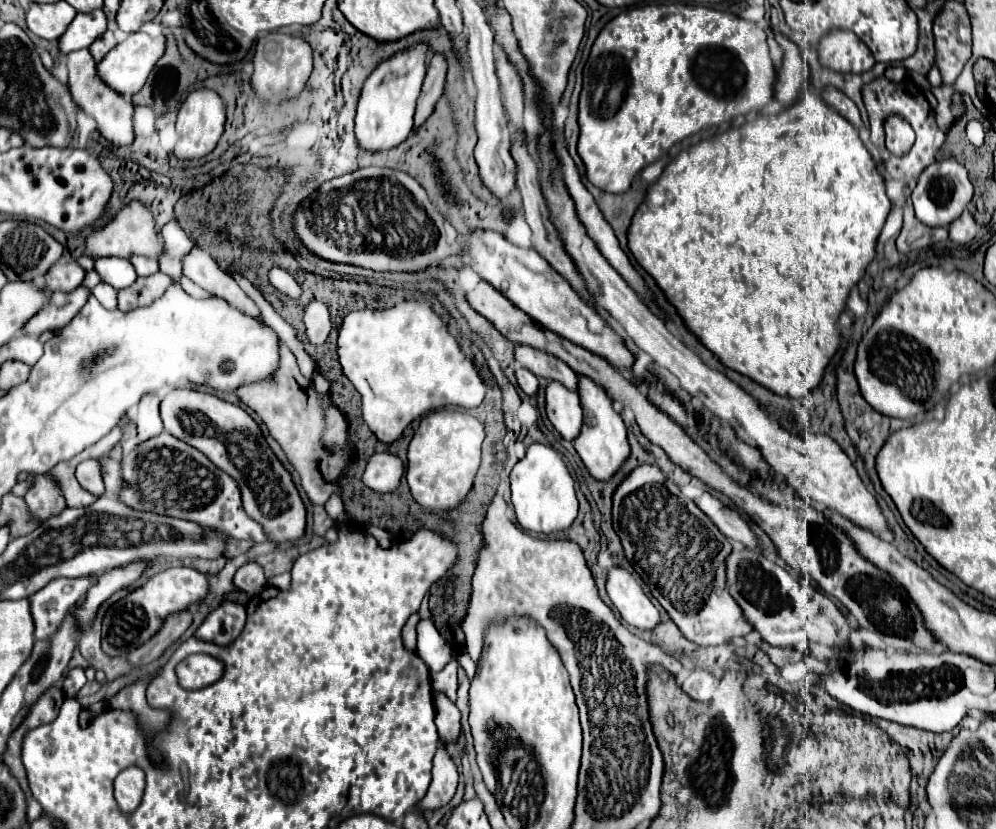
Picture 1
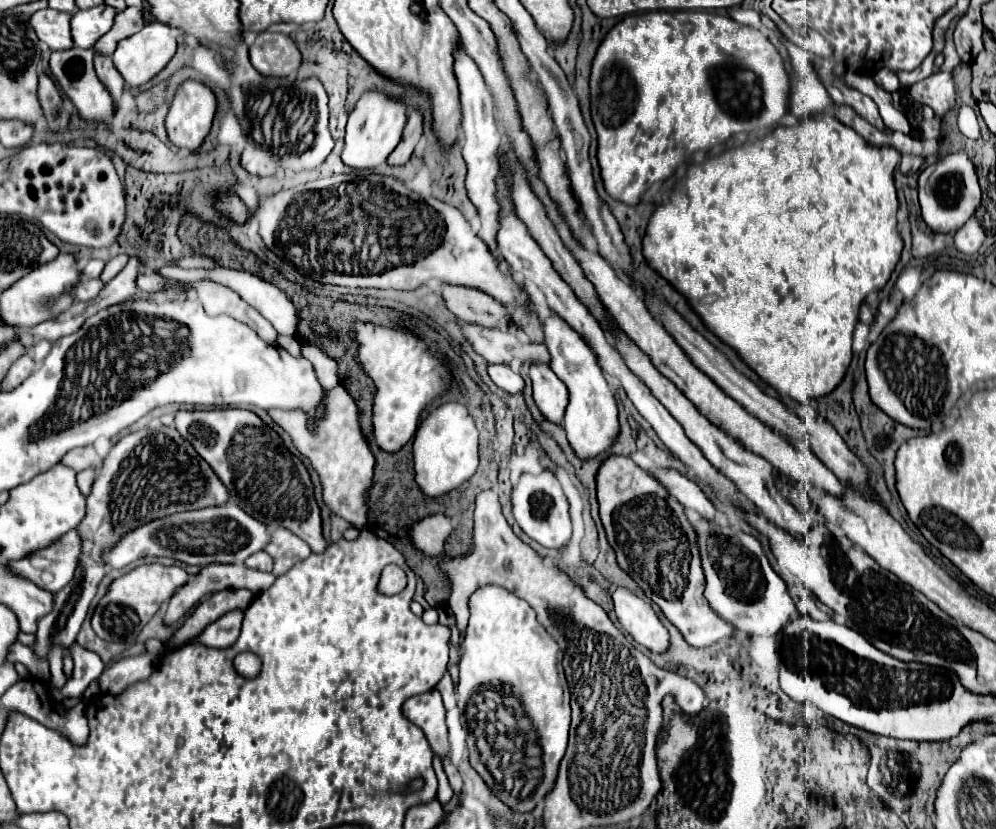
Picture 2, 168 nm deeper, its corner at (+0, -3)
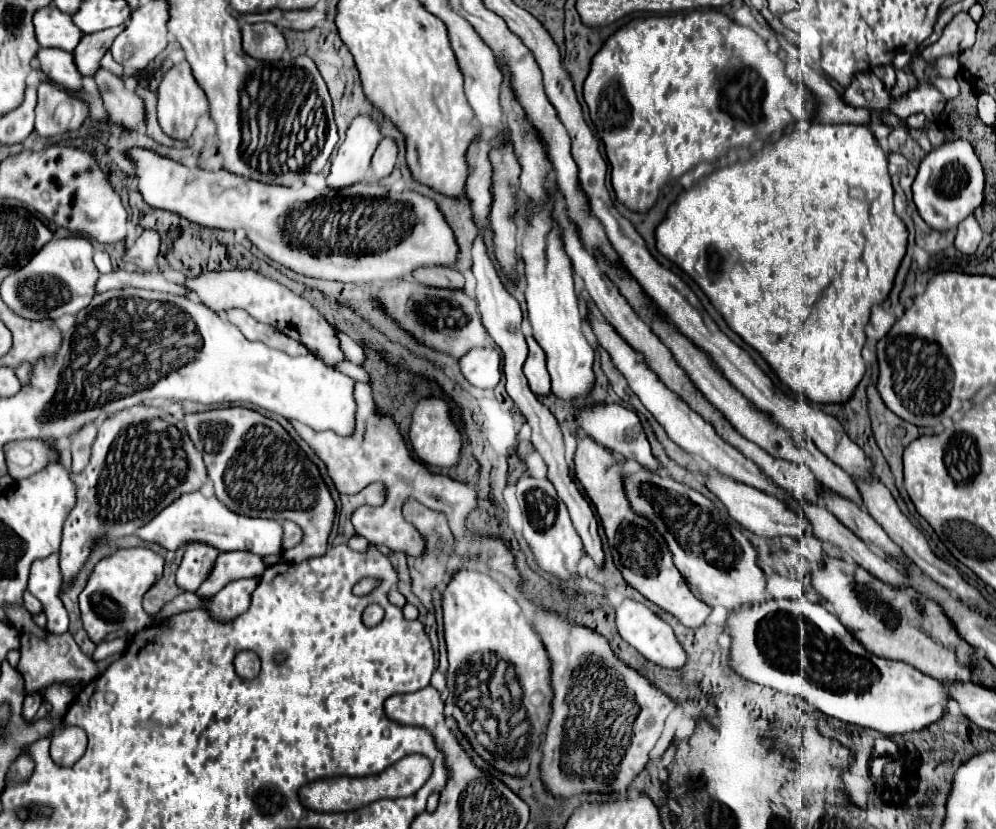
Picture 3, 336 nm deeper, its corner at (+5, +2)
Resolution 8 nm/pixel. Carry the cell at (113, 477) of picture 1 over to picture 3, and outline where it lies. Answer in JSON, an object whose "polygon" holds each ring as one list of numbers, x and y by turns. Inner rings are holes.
{"polygon":[[9,441,5,443,5,461,7,473,13,479,29,477,41,469,45,469,51,461,57,461,53,449,43,441]]}

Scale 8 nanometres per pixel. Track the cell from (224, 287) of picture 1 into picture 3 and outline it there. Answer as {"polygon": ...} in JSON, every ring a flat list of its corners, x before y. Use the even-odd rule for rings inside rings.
{"polygon":[[239,309,227,311,227,317,229,317,229,321,231,321,235,327,239,327,239,331,241,331,249,341,263,341,265,345,275,347,275,349,281,349,281,351,285,351,285,353,291,355,291,357,299,357,299,355,309,353,307,347,301,345,299,341,293,341,291,337,275,331,273,327,263,325,263,323,251,319,249,315,245,315,245,313,239,311]]}

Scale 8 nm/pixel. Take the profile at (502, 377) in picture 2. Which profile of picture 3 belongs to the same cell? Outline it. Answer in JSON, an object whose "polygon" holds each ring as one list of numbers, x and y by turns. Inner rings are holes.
{"polygon":[[475,347,459,359,459,369,473,387,495,389,501,379,501,355,493,347]]}

